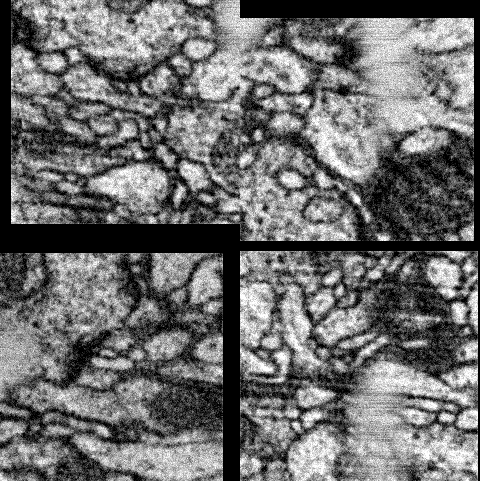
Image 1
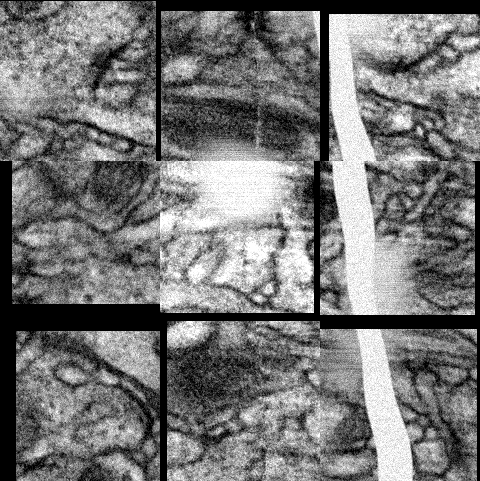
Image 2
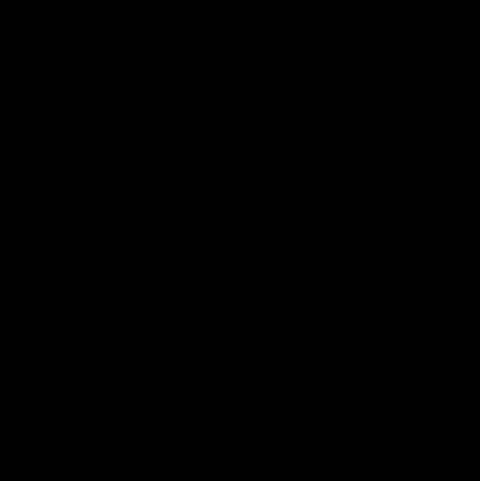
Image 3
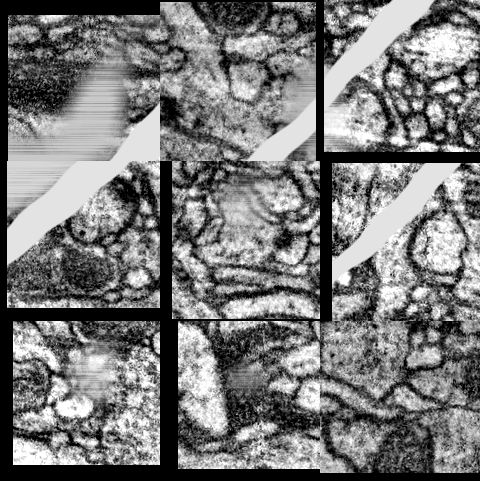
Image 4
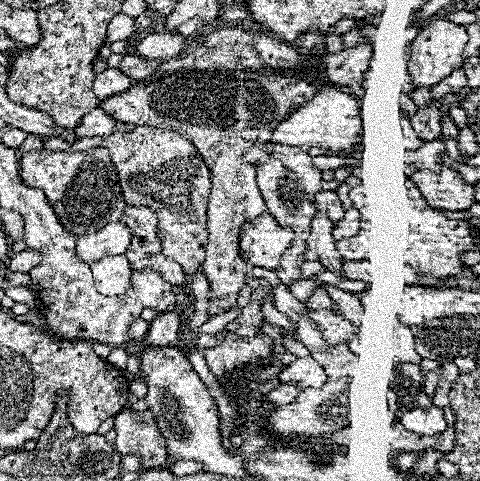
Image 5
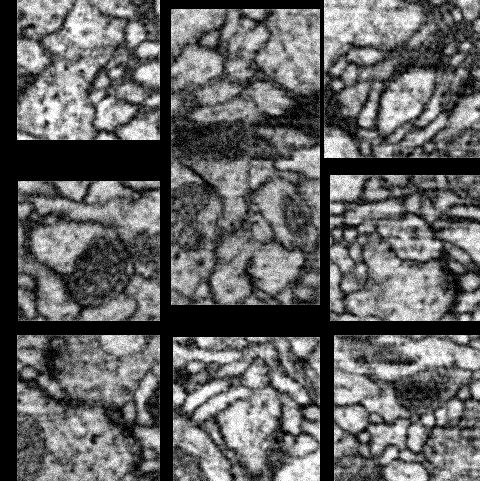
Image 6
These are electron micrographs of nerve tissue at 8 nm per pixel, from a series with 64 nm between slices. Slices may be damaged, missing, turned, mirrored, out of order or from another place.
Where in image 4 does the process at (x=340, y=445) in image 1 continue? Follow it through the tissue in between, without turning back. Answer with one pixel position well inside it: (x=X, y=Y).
(x=17, y=385)

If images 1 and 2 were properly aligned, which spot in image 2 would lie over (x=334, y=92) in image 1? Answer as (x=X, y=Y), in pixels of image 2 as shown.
(x=110, y=262)

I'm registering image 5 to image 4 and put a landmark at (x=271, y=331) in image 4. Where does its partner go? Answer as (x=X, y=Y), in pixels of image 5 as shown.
(x=261, y=351)

